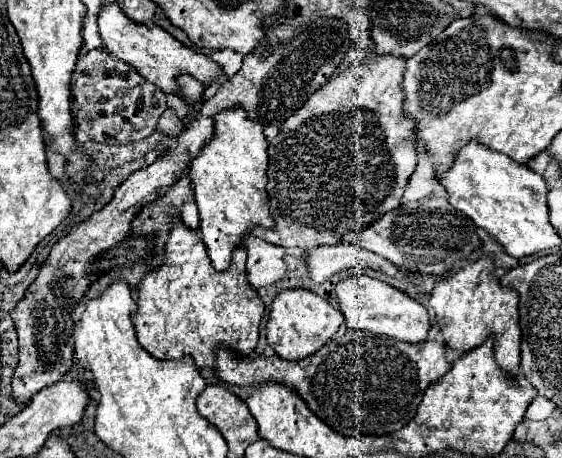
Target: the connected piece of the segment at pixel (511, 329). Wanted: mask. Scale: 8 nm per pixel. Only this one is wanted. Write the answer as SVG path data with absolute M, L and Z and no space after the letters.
M481 258L479 262L463 268L461 272L453 274L451 278L439 280L429 300L431 308L435 310L437 324L445 338L445 346L451 350L459 350L465 354L481 346L489 336L493 336L493 350L495 360L511 380L519 376L519 352L521 352L521 328L519 328L519 294L511 288L499 286L499 280L493 278L495 264L493 260Z

